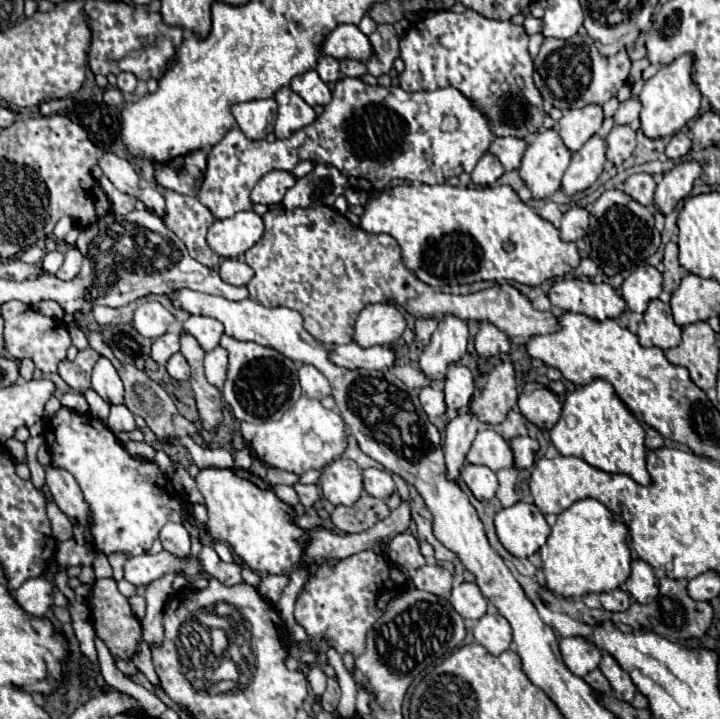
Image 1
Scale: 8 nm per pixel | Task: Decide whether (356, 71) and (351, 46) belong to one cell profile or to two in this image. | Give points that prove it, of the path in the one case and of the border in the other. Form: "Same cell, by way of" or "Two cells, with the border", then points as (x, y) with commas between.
Two cells, with the border (339, 61), (348, 57), (354, 60), (359, 60), (360, 62), (366, 64)

